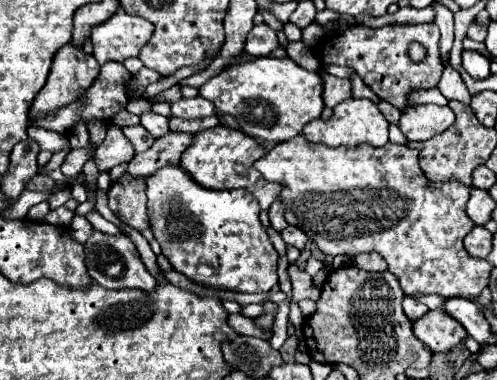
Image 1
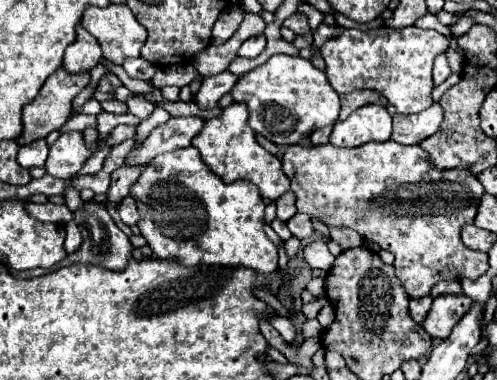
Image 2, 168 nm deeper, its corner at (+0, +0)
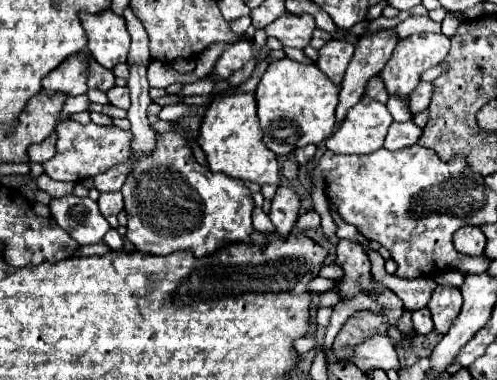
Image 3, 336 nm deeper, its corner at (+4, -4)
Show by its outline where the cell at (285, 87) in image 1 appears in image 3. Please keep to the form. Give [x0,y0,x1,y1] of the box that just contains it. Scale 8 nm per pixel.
[256,58,338,154]

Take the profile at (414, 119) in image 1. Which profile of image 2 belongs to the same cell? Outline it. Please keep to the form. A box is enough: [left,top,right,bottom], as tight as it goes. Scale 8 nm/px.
[392,104,444,144]

